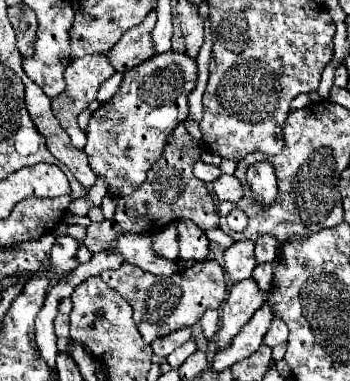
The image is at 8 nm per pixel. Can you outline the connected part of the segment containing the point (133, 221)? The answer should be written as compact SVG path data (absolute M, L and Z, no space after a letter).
M180 122L174 128L174 132L170 134L160 160L154 164L154 168L150 168L148 180L140 188L136 188L130 196L122 196L116 200L116 214L112 220L106 220L102 224L92 222L88 226L88 232L84 238L86 248L90 248L90 252L96 254L96 252L102 252L102 250L114 246L116 236L122 232L154 234L178 218L192 220L202 230L216 228L218 210L214 204L214 196L208 192L206 184L202 180L198 180L192 172L192 168L198 162L202 152L204 152L204 146L188 134L186 122Z

